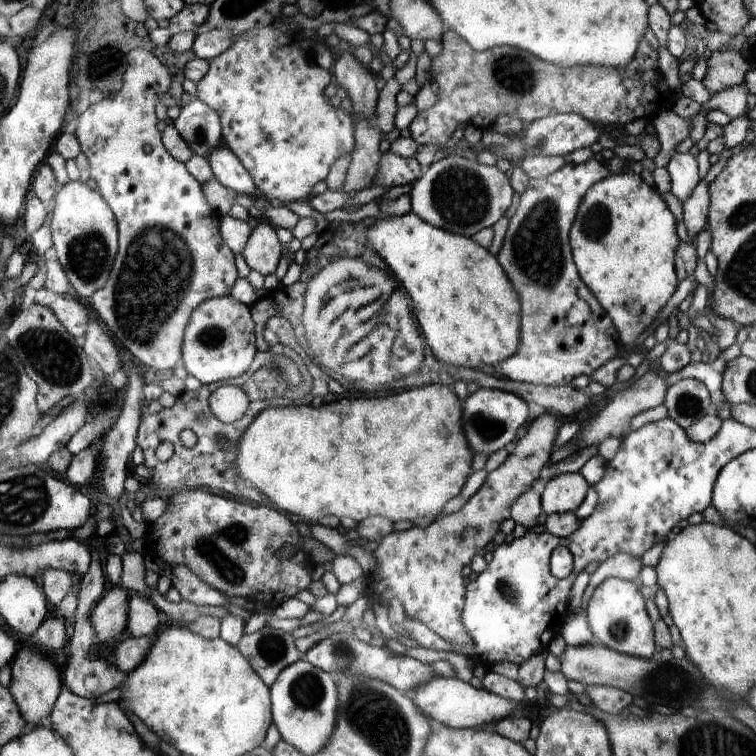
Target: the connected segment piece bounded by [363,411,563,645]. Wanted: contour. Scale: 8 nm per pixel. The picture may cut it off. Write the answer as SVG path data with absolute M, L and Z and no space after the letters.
M546 411L536 417L528 426L525 437L516 442L516 447L509 453L501 467L490 471L484 484L467 500L466 504L456 513L436 519L427 527L412 527L405 531L392 531L380 540L378 547L372 551L375 558L375 569L366 577L367 586L371 593L363 596L364 606L373 606L376 599L399 600L405 615L425 624L430 630L450 642L463 645L471 643L471 638L464 626L464 608L466 587L462 581L464 568L470 565L472 558L484 548L489 548L494 536L498 534L504 520L511 518L510 509L515 500L528 492L534 481L540 476L540 470L549 462L555 446L558 430L563 423L556 414Z

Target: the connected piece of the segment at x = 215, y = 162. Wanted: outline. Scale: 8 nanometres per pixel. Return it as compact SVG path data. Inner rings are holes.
M222 144L213 148L207 156L208 164L220 184L236 194L256 196L258 190L250 173L242 166L236 155Z

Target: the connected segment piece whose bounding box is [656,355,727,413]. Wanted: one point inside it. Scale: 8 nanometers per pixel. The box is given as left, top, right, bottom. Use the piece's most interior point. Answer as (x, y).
(711, 374)

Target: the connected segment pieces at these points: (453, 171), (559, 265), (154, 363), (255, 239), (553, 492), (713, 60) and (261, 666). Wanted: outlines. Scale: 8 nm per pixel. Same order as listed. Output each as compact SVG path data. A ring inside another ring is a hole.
M452 153L442 157L424 169L422 176L408 192L411 212L420 220L436 228L468 238L485 228L492 228L500 220L514 200L514 191L505 172L496 165L483 165L473 157Z
M595 156L587 162L580 164L568 163L545 178L529 179L528 188L520 195L520 204L516 213L509 219L509 225L504 235L500 254L498 254L498 262L504 268L506 276L512 280L512 284L514 284L514 288L516 288L519 294L519 301L521 302L519 347L514 356L495 366L495 371L498 372L500 377L533 385L549 387L571 386L574 378L578 378L582 374L591 377L592 373L596 372L596 369L599 369L616 355L623 353L618 338L618 331L612 319L606 314L604 308L600 306L596 297L590 292L590 289L584 284L584 281L578 274L573 261L569 232L583 196L590 190L590 187L593 187L597 182L606 179L612 174L618 175L630 171L632 170L629 170L629 166L626 165L613 173L606 166L603 156ZM562 296L568 298L568 302L574 300L574 296L576 296L576 300L582 300L582 302L588 304L588 308L590 308L592 314L580 314L582 322L580 324L578 322L572 324L568 320L570 312L566 312L566 318L558 316L558 322L556 322L554 312L546 312L544 308L550 306L552 302L556 302Z
M138 48L138 50L132 50L132 52L128 54L126 64L128 64L128 66L125 66L126 72L122 74L123 82L122 85L120 85L121 89L118 92L111 92L100 102L91 103L86 111L82 113L79 112L76 130L74 130L74 135L76 140L78 140L78 144L80 144L81 151L84 153L84 156L88 158L90 176L92 180L96 180L96 184L98 184L99 188L98 192L114 213L119 232L119 249L113 262L110 278L108 278L106 284L100 290L97 290L89 299L86 299L85 302L89 304L89 308L97 310L98 316L104 320L108 328L110 328L110 332L124 344L128 352L131 352L147 367L155 368L155 371L164 372L164 370L174 370L177 366L183 365L182 343L192 311L200 303L210 300L211 298L230 297L232 287L239 276L235 265L235 254L228 248L220 232L221 216L216 214L208 204L202 190L202 184L196 181L186 169L184 163L175 159L166 150L161 139L161 132L158 131L156 127L159 120L156 118L155 106L161 100L160 96L170 90L171 74L156 55L145 49ZM145 144L150 144L150 146L153 147L150 153L146 153L144 149L142 149Z
M258 223L242 255L252 271L265 277L276 272L279 260L283 258L283 250L284 245L276 237L276 228L272 224Z
M575 467L574 473L563 473L550 479L541 495L541 507L550 513L574 513L584 502L591 485Z
M738 50L714 51L707 57L706 74L700 81L710 92L711 98L725 88L738 87L744 83L749 68L747 61Z
M262 627L259 631L243 635L236 648L246 657L252 670L259 674L269 687L278 678L279 672L301 660L294 640L297 634L282 629Z

